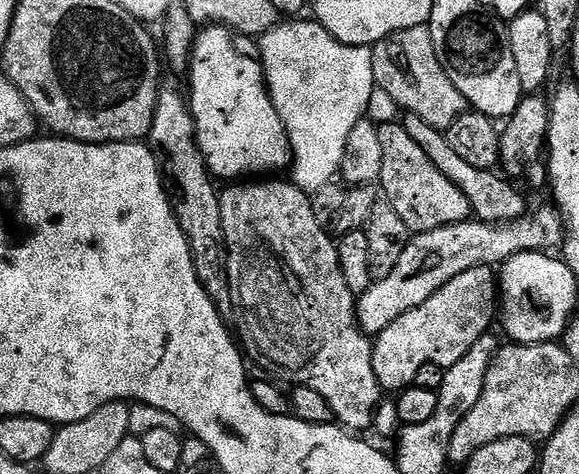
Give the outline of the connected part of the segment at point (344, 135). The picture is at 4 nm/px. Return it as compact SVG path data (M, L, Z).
M303 21L280 22L263 34L258 43L263 50L261 62L267 89L283 122L283 130L287 132L293 167L295 163L293 182L302 191L314 193L320 191L326 183L332 182L339 166L344 166L345 152L349 147L347 138L355 135L355 127L367 115L370 94L376 86L371 48L347 47L332 39L318 22L299 22Z

